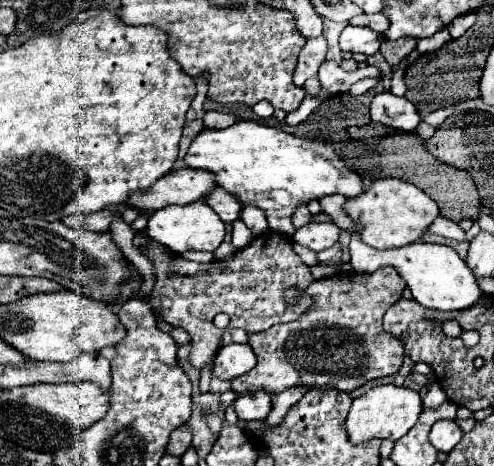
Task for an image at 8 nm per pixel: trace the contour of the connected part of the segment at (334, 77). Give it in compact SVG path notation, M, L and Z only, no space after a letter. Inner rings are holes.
M326 60L320 66L318 78L322 82L322 88L326 88L332 94L340 94L340 92L348 92L350 86L362 78L370 78L370 76L378 76L380 68L378 66L366 66L366 68L358 68L356 72L344 72L336 62Z

